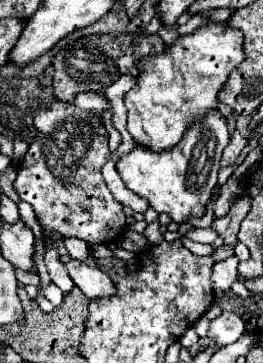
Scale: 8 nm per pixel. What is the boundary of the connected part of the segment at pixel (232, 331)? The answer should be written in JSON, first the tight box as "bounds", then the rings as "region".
{"bounds":[208,311,246,347],"region":[[[224,311],[220,317],[210,321],[208,337],[214,339],[218,347],[224,347],[224,345],[230,345],[232,341],[238,341],[244,331],[246,331],[246,323],[242,321],[240,313]]]}

